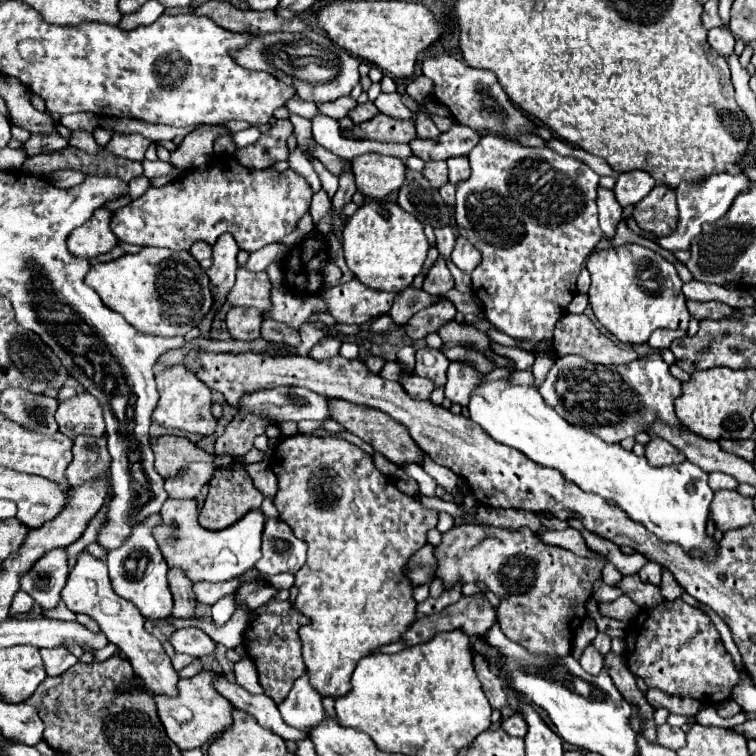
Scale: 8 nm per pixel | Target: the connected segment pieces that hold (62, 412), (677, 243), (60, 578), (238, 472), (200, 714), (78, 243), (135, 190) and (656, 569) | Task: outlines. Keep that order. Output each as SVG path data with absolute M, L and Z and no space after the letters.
M80 392L64 402L60 402L56 410L58 430L68 438L76 438L80 434L88 436L104 436L104 416L98 400L88 392Z
M716 174L716 176L708 176L708 180L704 180L704 184L700 184L700 188L692 188L692 184L684 182L680 184L680 188L676 188L676 196L678 196L678 226L672 234L656 238L656 244L664 250L688 250L688 244L692 238L696 238L702 232L702 222L716 222L718 218L722 218L730 204L734 202L734 198L742 192L750 190L752 180L746 174Z
M54 548L46 552L36 564L20 578L20 588L28 592L42 610L52 610L60 602L60 592L68 576L66 548Z
M230 464L224 468L218 468L210 480L210 492L206 496L206 502L200 510L200 524L208 530L222 530L230 524L238 522L244 514L252 510L260 510L264 496L254 488L252 478L244 470L244 464Z
M200 672L192 678L180 678L176 700L168 700L168 696L154 696L158 718L168 734L168 738L180 750L200 748L210 738L220 736L220 732L224 732L224 728L228 728L228 724L232 724L234 706L212 688L214 676L216 676L214 672Z
M108 208L96 210L90 222L82 224L68 236L70 252L82 258L94 258L98 254L110 252L118 244L118 238L110 230L110 220L112 212Z
M138 176L138 178L134 178L128 186L130 186L130 198L140 198L140 196L148 190L150 180L148 180L146 176Z
M648 562L648 564L642 566L642 570L638 572L638 576L640 576L642 582L658 586L660 584L660 576L662 576L662 568L656 562Z

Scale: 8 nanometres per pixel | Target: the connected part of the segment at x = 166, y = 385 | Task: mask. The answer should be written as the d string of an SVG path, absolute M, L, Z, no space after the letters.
M180 364L164 368L160 374L156 374L156 384L160 392L160 402L154 412L154 420L164 428L176 428L200 436L212 436L216 432L216 418L212 416L212 396L210 388L206 384L200 384L194 376L188 376Z

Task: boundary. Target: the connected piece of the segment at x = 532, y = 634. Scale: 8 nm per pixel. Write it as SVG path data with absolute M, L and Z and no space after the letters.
M464 524L462 528L450 528L442 534L442 542L434 548L436 572L434 578L442 580L442 588L450 590L454 584L484 582L498 598L498 624L502 632L516 644L528 648L528 652L548 654L548 656L570 656L572 632L586 618L586 600L592 596L592 584L602 576L602 566L608 562L604 556L584 560L570 550L548 546L538 540L534 532L522 528L518 532L508 528L494 528L482 524Z

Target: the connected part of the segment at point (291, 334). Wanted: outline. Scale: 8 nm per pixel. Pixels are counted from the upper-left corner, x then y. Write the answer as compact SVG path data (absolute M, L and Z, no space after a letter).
M266 318L262 324L262 338L268 342L274 342L274 344L288 344L288 346L300 344L298 330L292 330L290 326L286 326L282 322L274 322L270 318Z

